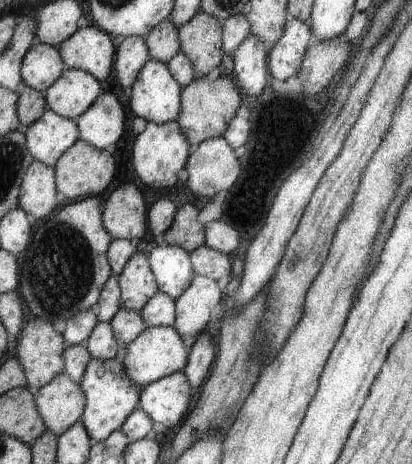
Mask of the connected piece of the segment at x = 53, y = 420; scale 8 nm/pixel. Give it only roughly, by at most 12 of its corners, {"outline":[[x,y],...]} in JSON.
{"outline":[[66,373],[33,395],[47,431],[56,437],[86,410],[80,384]]}

